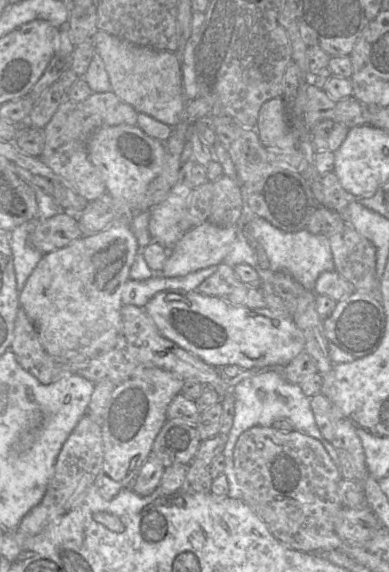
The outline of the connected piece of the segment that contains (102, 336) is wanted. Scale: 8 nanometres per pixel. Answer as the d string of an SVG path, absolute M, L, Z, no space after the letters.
M121 217L113 220L104 230L81 236L43 255L19 293L19 304L33 322L48 354L84 361L115 347L117 336L122 330L122 292L137 252L137 239L131 226L126 224L125 217Z

